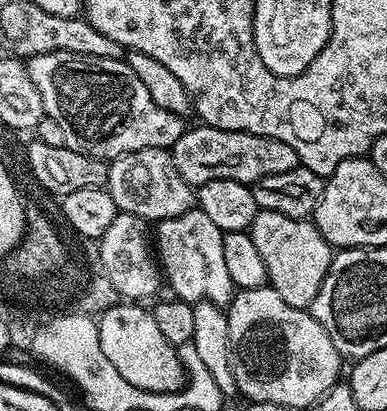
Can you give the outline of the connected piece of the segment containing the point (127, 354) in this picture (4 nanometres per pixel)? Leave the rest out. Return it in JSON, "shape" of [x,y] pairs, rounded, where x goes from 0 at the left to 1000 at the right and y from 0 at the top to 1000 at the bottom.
{"shape":[[[297,740],[251,766],[256,854],[331,934],[382,954],[452,959],[475,937],[470,873],[463,854],[424,827],[395,762],[367,745],[375,742]]]}

